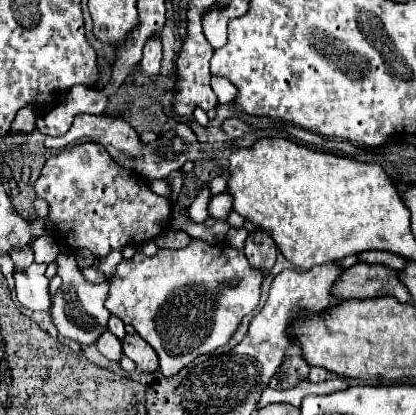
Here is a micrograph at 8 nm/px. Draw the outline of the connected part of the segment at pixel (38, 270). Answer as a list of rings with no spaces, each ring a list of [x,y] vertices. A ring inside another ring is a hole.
[[[32,262],[26,270],[16,270],[16,296],[22,306],[32,312],[50,312],[52,298],[48,294],[48,278],[44,276],[46,266]]]

